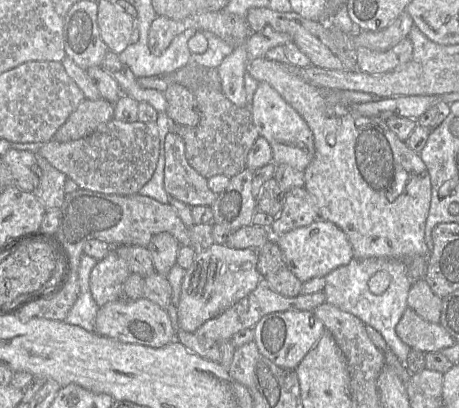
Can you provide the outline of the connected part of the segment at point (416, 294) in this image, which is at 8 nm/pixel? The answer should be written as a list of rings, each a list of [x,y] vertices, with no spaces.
[[[425,279],[412,283],[407,297],[407,306],[430,323],[439,323],[442,298],[431,290]]]

